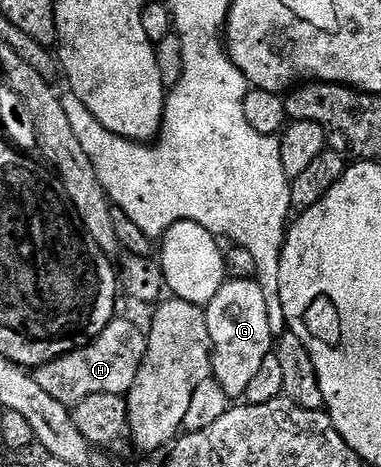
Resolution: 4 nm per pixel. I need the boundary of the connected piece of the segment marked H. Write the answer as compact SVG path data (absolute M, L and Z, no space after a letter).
M113 318L106 329L102 329L102 333L98 333L98 337L84 347L68 351L35 368L38 385L42 385L50 397L65 405L74 405L82 397L90 397L94 393L127 396L134 385L134 377L138 377L148 341L143 330L139 331L130 320L120 318Z

